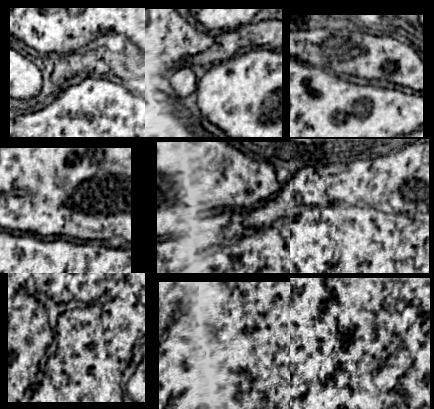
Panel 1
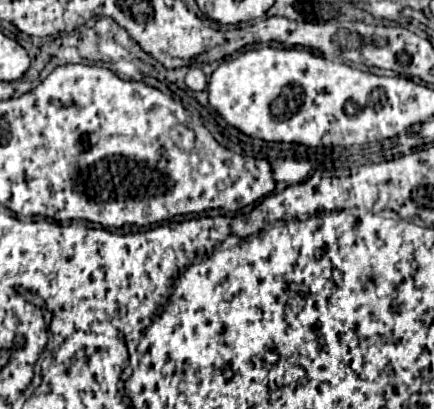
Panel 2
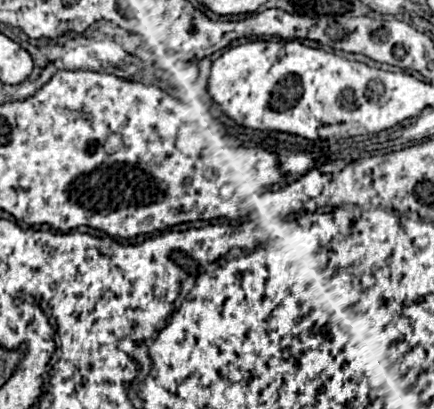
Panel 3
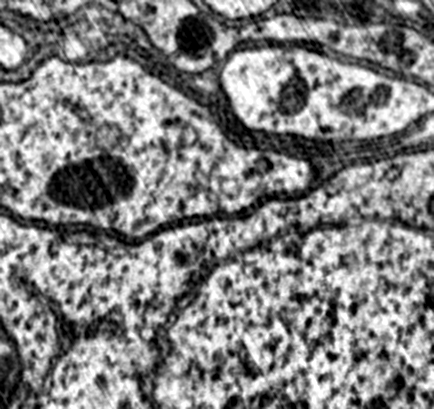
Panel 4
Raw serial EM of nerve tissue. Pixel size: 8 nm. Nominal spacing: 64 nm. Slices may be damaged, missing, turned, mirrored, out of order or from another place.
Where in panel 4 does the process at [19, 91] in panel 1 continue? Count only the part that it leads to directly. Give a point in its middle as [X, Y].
[2, 47]

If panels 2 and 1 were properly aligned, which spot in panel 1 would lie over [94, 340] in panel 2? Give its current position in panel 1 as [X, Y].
[102, 339]

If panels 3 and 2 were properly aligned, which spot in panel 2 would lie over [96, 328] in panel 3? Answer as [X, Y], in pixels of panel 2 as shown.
[92, 321]

